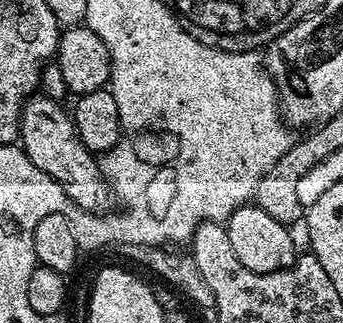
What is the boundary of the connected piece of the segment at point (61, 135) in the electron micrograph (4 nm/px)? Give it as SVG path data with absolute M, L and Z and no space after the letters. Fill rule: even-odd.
M42 94L31 97L23 106L23 119L19 122L19 139L24 154L37 166L45 170L65 190L68 200L75 201L81 211L88 214L98 213L109 200L109 189L99 169L99 160L87 149L85 142L77 134L77 126L72 113L63 109L58 100Z

